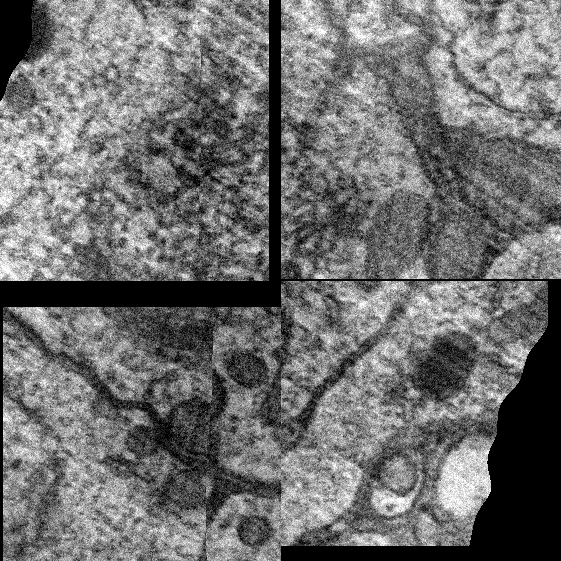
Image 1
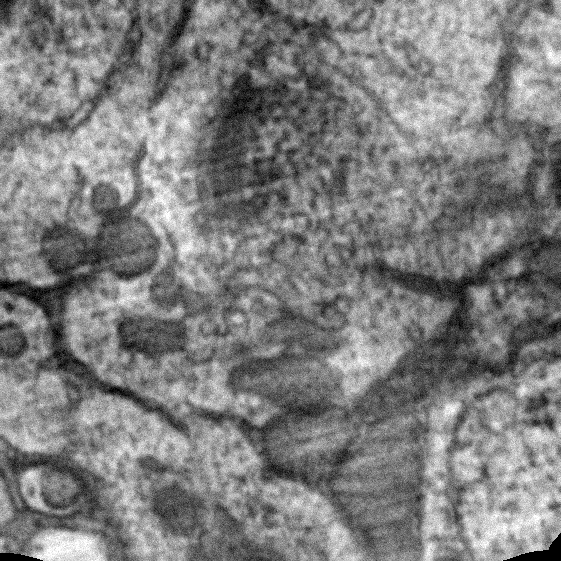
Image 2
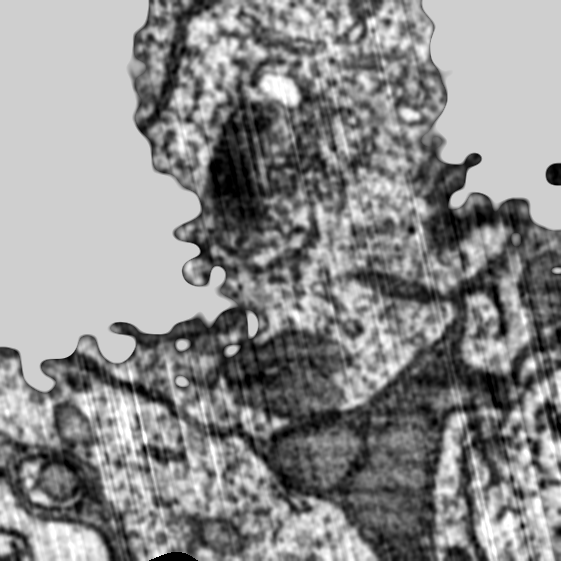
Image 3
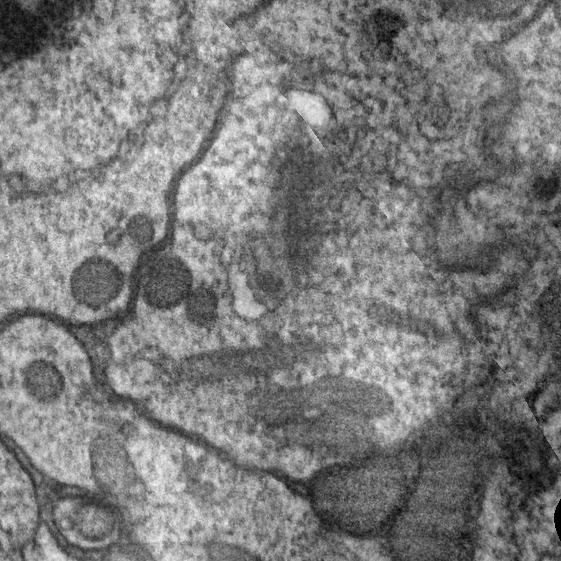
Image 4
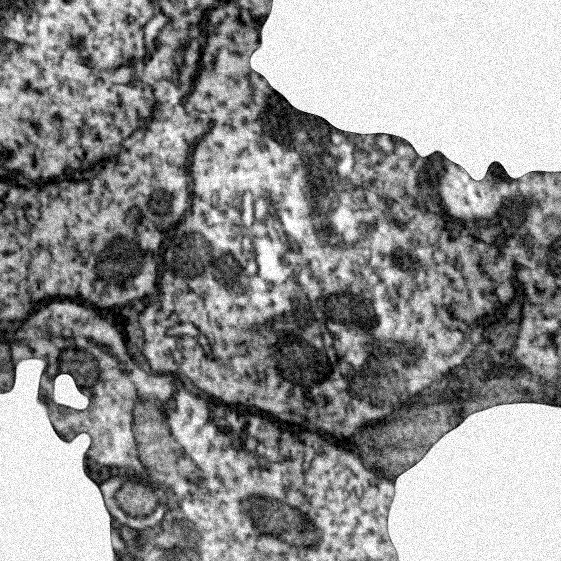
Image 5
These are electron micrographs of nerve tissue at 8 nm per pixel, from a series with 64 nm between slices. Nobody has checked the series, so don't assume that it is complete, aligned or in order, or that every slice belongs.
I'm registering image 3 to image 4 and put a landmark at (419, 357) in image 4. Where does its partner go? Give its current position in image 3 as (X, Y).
(379, 313)

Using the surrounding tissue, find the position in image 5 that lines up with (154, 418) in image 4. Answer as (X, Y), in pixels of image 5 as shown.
(192, 392)

